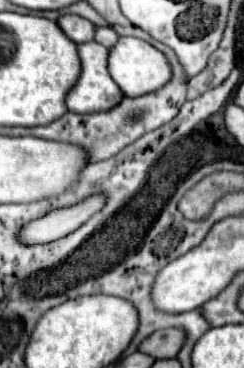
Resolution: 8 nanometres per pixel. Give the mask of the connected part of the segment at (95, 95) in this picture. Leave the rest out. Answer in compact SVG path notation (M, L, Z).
M97 42L79 44L81 56L81 78L67 96L67 106L71 112L103 112L117 106L125 96L113 82L107 70L109 48Z

